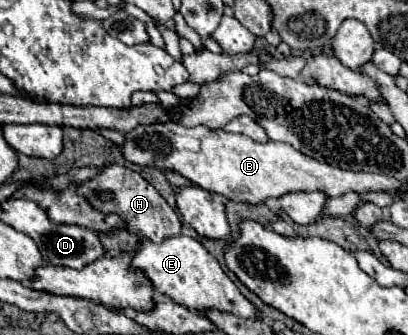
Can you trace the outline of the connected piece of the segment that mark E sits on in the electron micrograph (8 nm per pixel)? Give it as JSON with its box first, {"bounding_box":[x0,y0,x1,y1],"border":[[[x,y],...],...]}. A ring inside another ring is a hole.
{"bounding_box":[130,236,256,318],"border":[[[168,236],[164,242],[154,244],[142,240],[132,258],[130,270],[140,270],[152,282],[154,290],[172,298],[174,302],[186,306],[188,310],[216,308],[222,312],[232,312],[240,318],[256,318],[256,306],[250,304],[238,290],[238,286],[222,272],[216,258],[190,236]]]}

